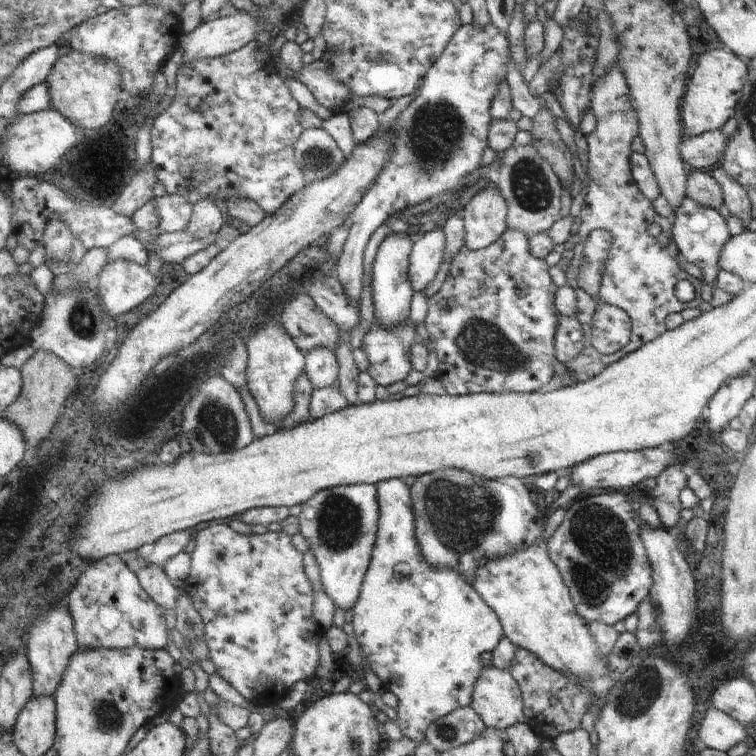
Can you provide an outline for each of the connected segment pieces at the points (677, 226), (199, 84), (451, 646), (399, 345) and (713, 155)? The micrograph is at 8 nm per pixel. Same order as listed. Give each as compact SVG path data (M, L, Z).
M686 194L684 204L679 210L675 210L675 216L671 218L672 231L671 238L674 246L679 252L680 258L691 263L702 273L699 279L701 284L714 287L717 276L717 260L721 254L723 244L727 242L727 228L725 228L725 220L715 210L705 208L705 206L697 206L697 202L693 202Z
M254 41L244 48L237 50L221 58L209 58L209 60L193 60L182 64L176 76L176 94L171 106L157 116L151 128L152 155L151 160L156 166L159 181L163 184L167 194L181 195L190 203L195 204L203 199L212 199L213 196L226 200L229 197L243 197L257 202L265 210L268 216L273 216L279 209L283 208L291 198L295 197L300 190L307 186L304 172L297 165L296 144L306 129L300 121L301 103L295 98L289 83L279 74L279 70L273 63L271 51L265 44Z
M388 479L376 486L380 503L380 529L372 566L369 566L365 576L351 623L369 659L370 668L381 680L381 691L391 692L398 698L398 707L395 709L398 726L404 737L414 739L424 734L435 720L472 706L477 680L486 667L481 654L497 649L503 637L503 627L493 608L488 606L463 574L451 568L433 567L425 561L419 539L416 538L416 514L412 492L407 484L403 480Z
M409 320L404 327L384 329L375 321L363 338L362 350L370 360L368 374L383 387L404 382L413 369L410 354L417 326Z
M721 130L709 131L701 135L686 137L681 142L681 158L691 170L703 170L709 166L717 166L725 152L725 144L730 136L725 136Z

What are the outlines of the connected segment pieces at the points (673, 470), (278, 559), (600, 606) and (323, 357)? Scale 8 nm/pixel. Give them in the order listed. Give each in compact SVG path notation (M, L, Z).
M681 463L670 465L669 469L658 477L656 487L650 491L650 496L655 502L654 508L661 516L665 529L675 529L682 510L678 495L685 487L686 477L681 470L681 465Z
M227 525L196 530L191 572L181 586L205 624L205 640L217 674L246 700L276 704L297 682L319 678L319 640L324 631L313 618L313 586L305 574L303 555L285 532L245 535Z
M603 492L598 496L584 497L572 503L564 521L547 542L549 557L560 568L561 578L569 588L577 614L588 623L596 621L615 626L617 622L624 622L631 614L636 614L641 604L650 597L653 570L645 544L639 536L639 526L643 524L639 516L635 512L634 501L623 492Z
M318 347L305 353L305 373L314 390L334 386L340 378L340 363L336 352L326 347Z

